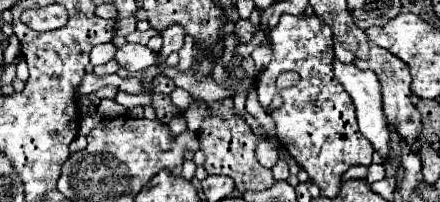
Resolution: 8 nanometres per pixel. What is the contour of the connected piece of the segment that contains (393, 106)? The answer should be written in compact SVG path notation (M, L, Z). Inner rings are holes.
M372 44L370 46L370 54L366 60L354 60L354 64L358 68L364 68L364 70L372 70L376 72L380 84L382 84L382 106L384 106L384 114L386 114L386 120L392 128L398 130L398 134L412 146L414 140L418 138L420 134L420 114L416 110L416 106L412 106L410 102L410 72L408 72L408 66L394 54L390 54L388 50Z

